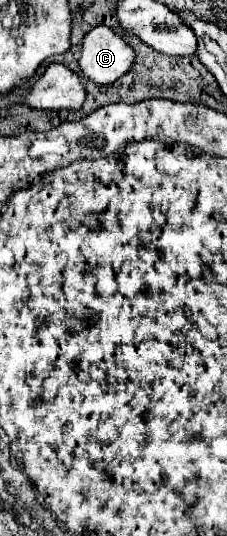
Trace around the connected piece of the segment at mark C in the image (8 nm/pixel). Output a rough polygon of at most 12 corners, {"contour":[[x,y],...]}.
{"contour":[[110,27],[82,39],[86,79],[110,85],[132,67],[134,51]]}

